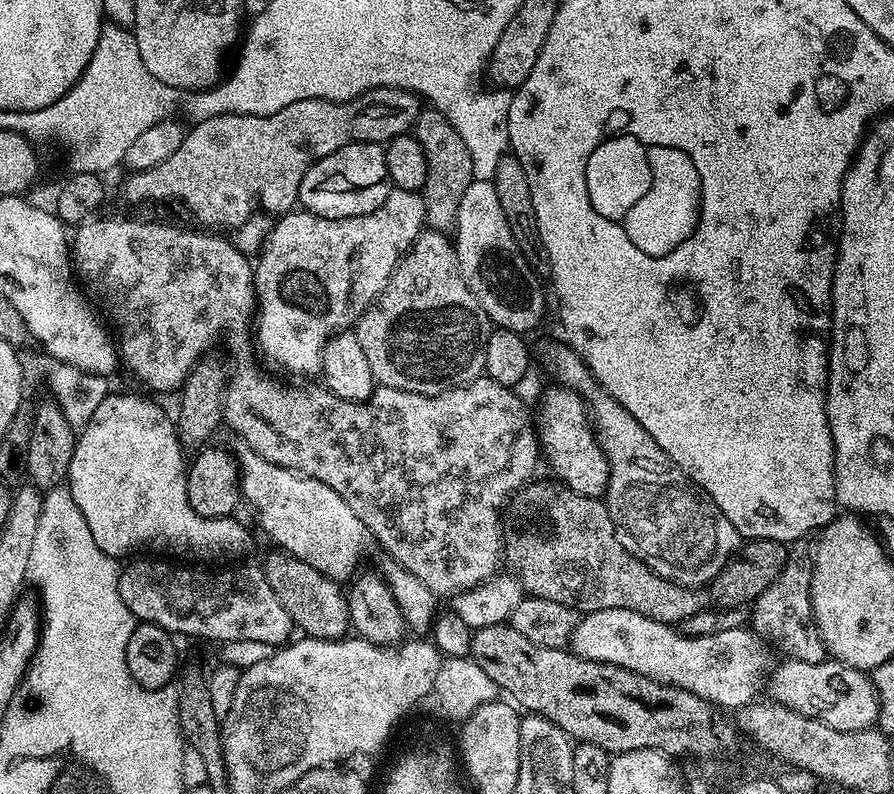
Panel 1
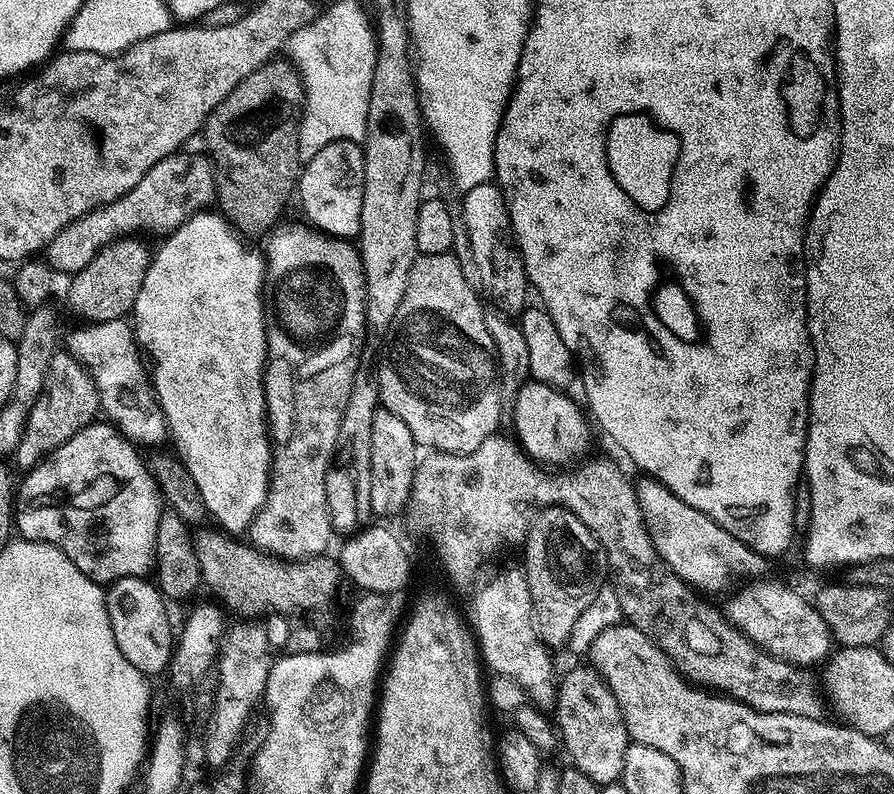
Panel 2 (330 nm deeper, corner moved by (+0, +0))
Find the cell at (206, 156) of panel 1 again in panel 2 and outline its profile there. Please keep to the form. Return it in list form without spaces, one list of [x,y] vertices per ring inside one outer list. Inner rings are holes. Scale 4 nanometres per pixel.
[[[181,150],[174,156],[162,158],[162,162],[154,165],[142,182],[134,186],[134,190],[122,194],[122,198],[114,202],[103,204],[101,208],[95,208],[93,212],[87,212],[82,218],[71,220],[47,246],[48,267],[57,273],[75,274],[85,268],[107,244],[144,234],[140,232],[149,232],[159,238],[167,237],[176,228],[181,228],[191,216],[205,211],[216,199],[214,164],[207,155],[199,156],[188,151]]]

